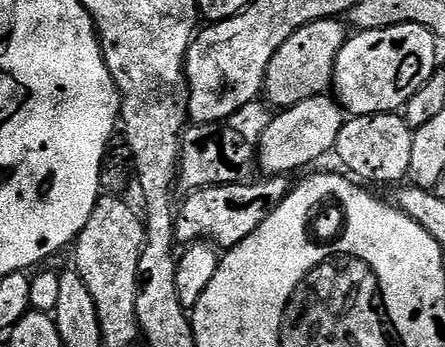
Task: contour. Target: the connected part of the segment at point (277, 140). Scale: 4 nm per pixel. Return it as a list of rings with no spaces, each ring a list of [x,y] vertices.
[[[325,94],[306,98],[306,102],[298,102],[298,106],[288,110],[280,110],[273,115],[270,126],[266,126],[266,134],[262,134],[258,149],[258,168],[265,177],[288,176],[324,155],[331,153],[338,142],[338,134],[342,130],[346,113],[331,95]]]

